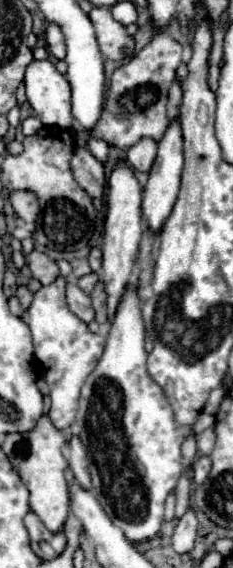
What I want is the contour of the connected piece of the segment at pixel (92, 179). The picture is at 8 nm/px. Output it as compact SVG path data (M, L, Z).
M75 147L71 157L71 171L77 179L77 183L91 195L101 197L105 189L105 171L103 163L97 161L85 147Z

